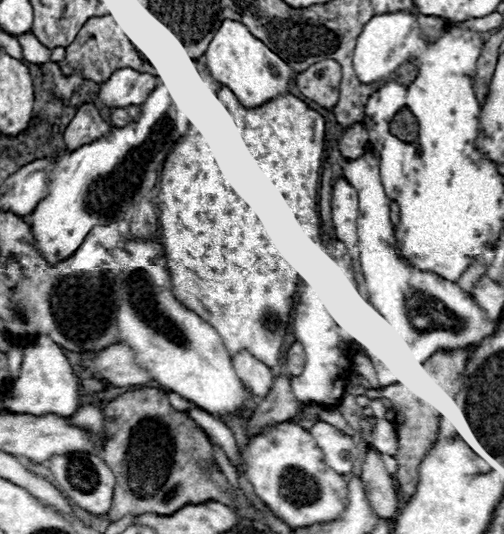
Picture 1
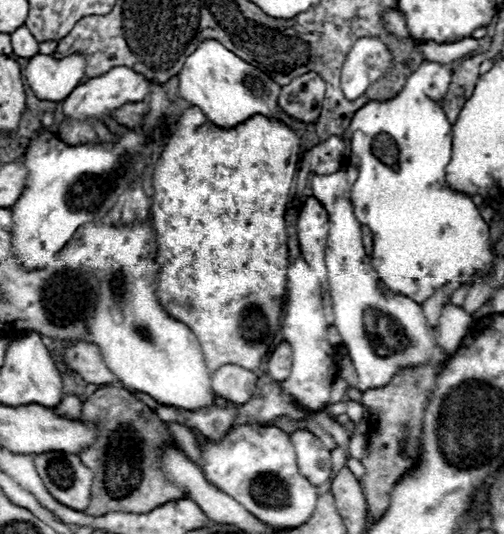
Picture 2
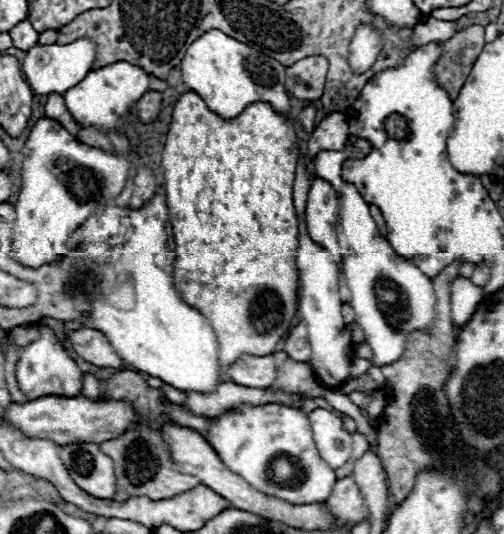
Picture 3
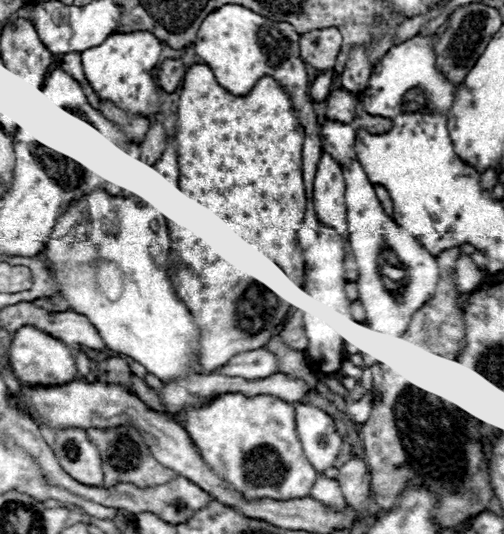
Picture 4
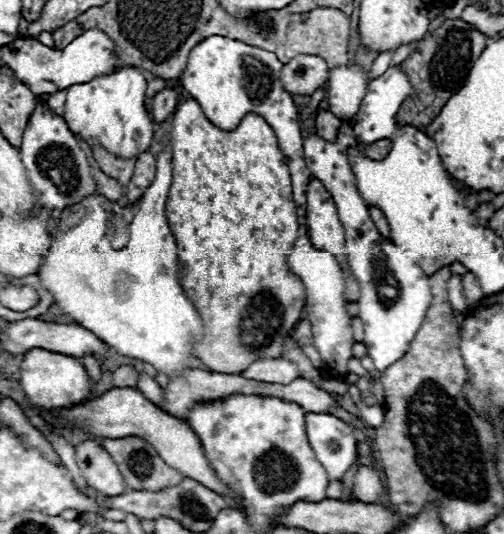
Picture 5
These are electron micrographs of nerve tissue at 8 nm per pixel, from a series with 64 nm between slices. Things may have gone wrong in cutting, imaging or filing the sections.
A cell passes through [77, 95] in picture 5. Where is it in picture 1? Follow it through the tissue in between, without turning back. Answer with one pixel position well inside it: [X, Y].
[126, 87]

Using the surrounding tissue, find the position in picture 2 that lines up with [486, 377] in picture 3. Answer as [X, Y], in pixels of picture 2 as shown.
[469, 404]

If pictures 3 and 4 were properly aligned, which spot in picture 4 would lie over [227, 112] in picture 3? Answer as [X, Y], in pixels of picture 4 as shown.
[240, 83]

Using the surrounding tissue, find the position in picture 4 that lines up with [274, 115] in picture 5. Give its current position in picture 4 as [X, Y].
[287, 86]

